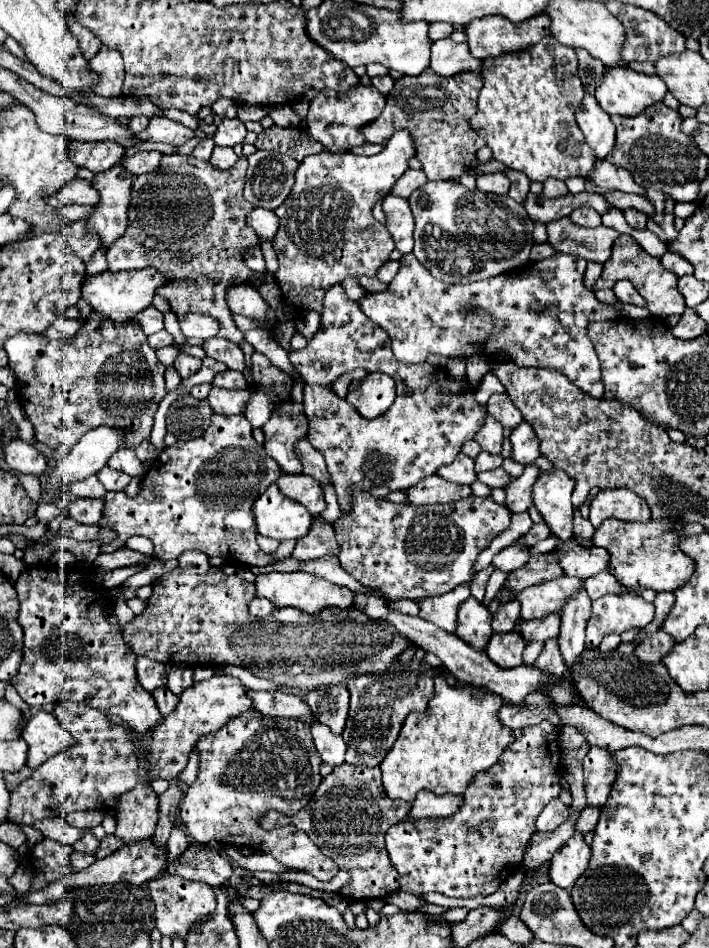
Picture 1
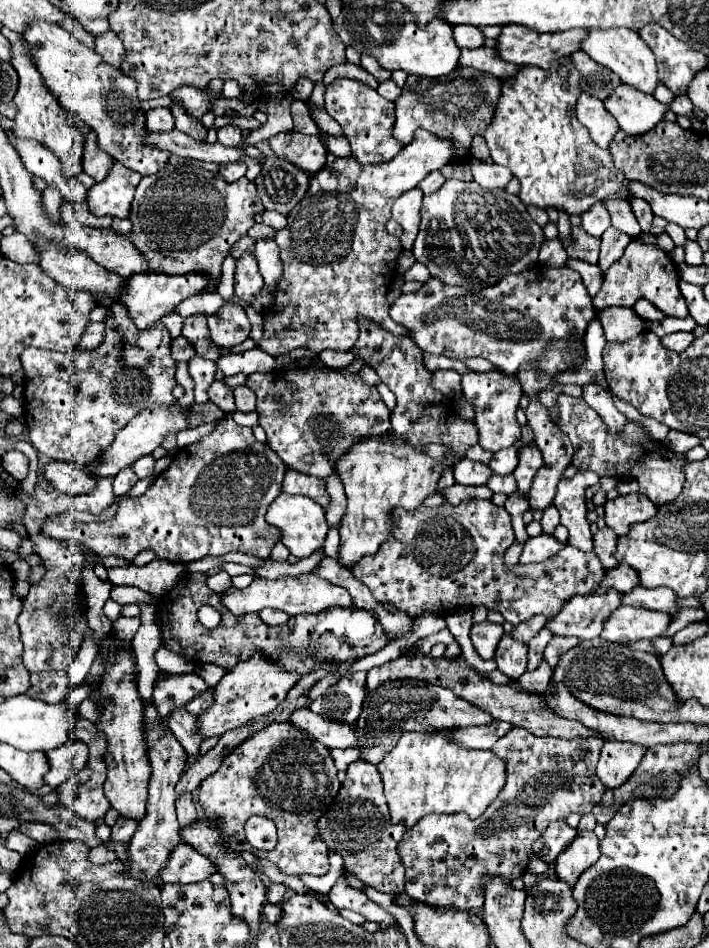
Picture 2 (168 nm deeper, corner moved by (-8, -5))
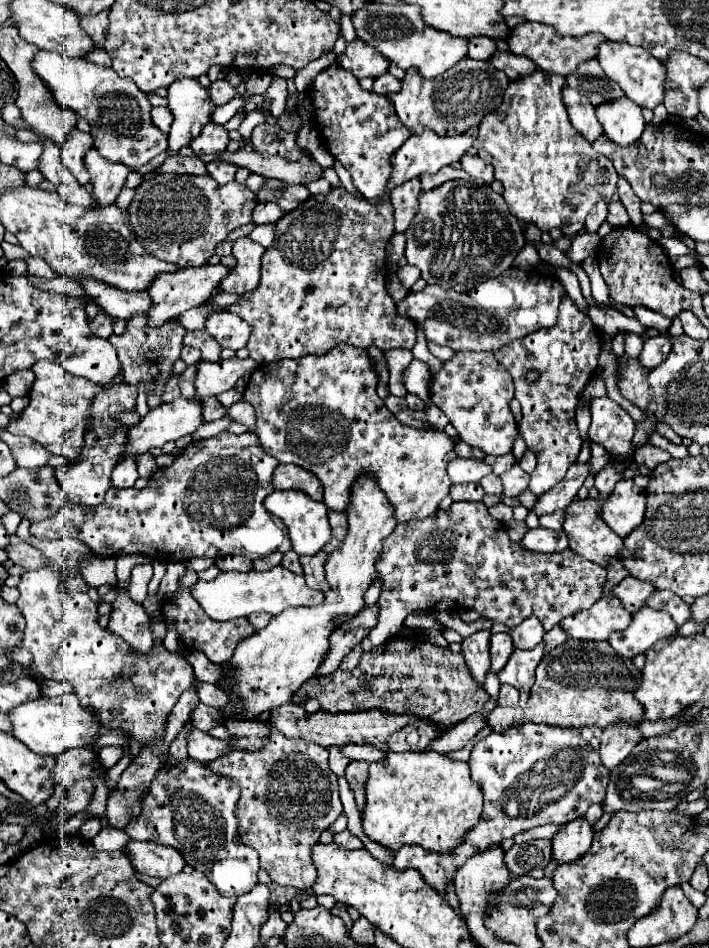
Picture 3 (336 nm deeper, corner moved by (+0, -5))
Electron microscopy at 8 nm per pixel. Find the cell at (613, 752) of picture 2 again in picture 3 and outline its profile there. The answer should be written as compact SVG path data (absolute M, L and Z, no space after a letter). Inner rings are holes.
M610 725L604 729L600 739L600 759L606 769L614 769L620 765L628 753L636 747L640 733L636 725Z

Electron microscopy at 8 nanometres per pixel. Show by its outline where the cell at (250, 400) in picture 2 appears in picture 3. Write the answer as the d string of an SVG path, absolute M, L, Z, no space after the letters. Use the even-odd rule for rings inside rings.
M240 399L240 401L236 401L236 403L230 407L228 415L230 415L234 421L244 423L244 425L252 431L252 425L254 425L254 409L252 409L252 405L248 405L246 401Z

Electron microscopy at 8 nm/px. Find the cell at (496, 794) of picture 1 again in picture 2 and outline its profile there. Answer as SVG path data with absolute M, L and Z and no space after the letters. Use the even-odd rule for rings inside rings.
M514 727L506 737L496 741L492 751L506 761L506 785L496 797L496 801L486 809L486 813L478 819L470 819L468 815L426 815L416 827L404 833L398 843L398 853L406 867L406 893L412 899L426 901L432 905L452 905L456 909L474 909L484 903L484 879L498 875L504 881L514 881L518 875L526 871L528 853L532 851L532 843L542 835L546 825L552 821L564 821L570 813L592 813L598 801L604 795L604 783L596 777L596 761L598 761L598 739L556 739L556 737L536 737L524 727Z

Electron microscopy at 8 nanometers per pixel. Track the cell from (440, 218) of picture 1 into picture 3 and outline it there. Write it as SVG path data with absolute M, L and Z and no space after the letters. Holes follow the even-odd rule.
M454 179L442 183L432 191L420 193L420 209L412 225L406 229L406 259L410 265L422 271L422 279L428 285L452 287L454 291L466 291L488 279L500 277L516 261L516 255L526 245L526 237L520 221L510 213L502 195L494 193L488 185L476 185L474 181Z

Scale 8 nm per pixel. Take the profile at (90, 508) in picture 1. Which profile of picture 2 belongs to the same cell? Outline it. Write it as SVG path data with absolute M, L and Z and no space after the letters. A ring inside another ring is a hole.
M94 477L96 489L92 493L82 493L74 497L74 505L78 511L90 511L98 515L112 503L112 477Z

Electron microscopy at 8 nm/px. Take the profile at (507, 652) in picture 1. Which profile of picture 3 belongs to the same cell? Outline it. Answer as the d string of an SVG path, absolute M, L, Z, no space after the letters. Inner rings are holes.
M496 633L490 641L490 659L492 659L492 671L500 673L504 665L508 663L508 657L512 655L514 645L508 633Z

